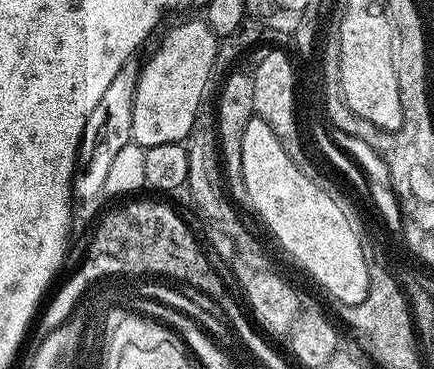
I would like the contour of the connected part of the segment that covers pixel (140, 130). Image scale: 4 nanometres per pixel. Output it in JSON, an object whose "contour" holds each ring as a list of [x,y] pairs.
{"contour":[[[201,17],[178,22],[162,38],[158,51],[147,60],[138,74],[138,83],[132,86],[132,116],[130,117],[130,138],[133,145],[140,147],[156,144],[182,142],[190,134],[190,129],[198,119],[198,111],[203,105],[203,92],[216,60],[219,37],[213,34],[210,26]]]}

